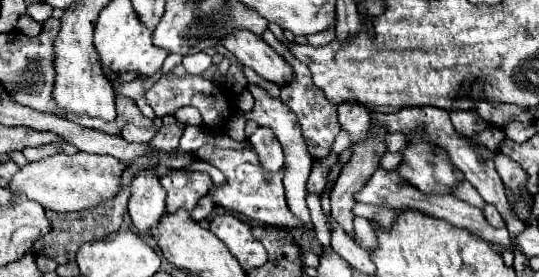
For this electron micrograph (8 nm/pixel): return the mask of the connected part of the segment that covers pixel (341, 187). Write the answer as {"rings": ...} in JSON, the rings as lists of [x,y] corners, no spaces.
{"rings":[[[372,124],[372,140],[364,140],[364,144],[356,144],[352,148],[352,156],[348,164],[342,168],[332,192],[330,192],[330,206],[332,206],[332,218],[344,228],[344,232],[354,238],[354,226],[352,226],[352,206],[354,206],[354,194],[360,190],[360,184],[368,180],[372,174],[372,168],[378,168],[378,156],[386,152],[384,146],[384,130],[376,128]]]}

